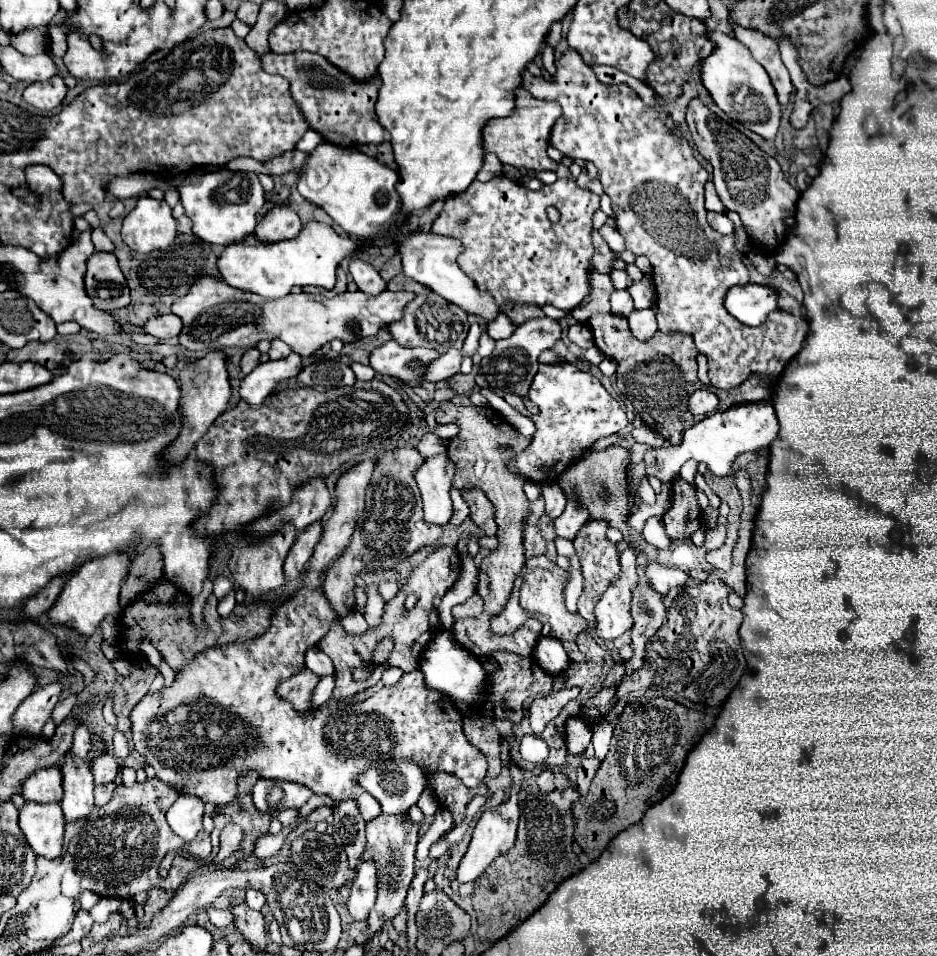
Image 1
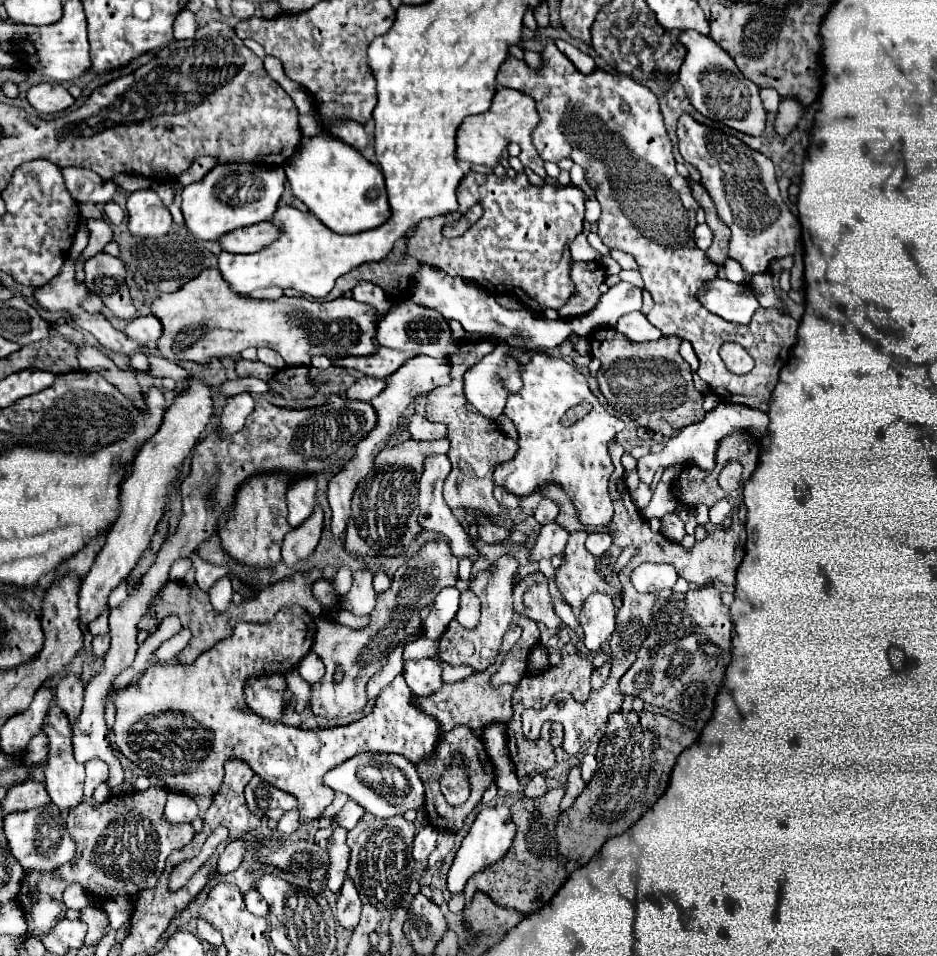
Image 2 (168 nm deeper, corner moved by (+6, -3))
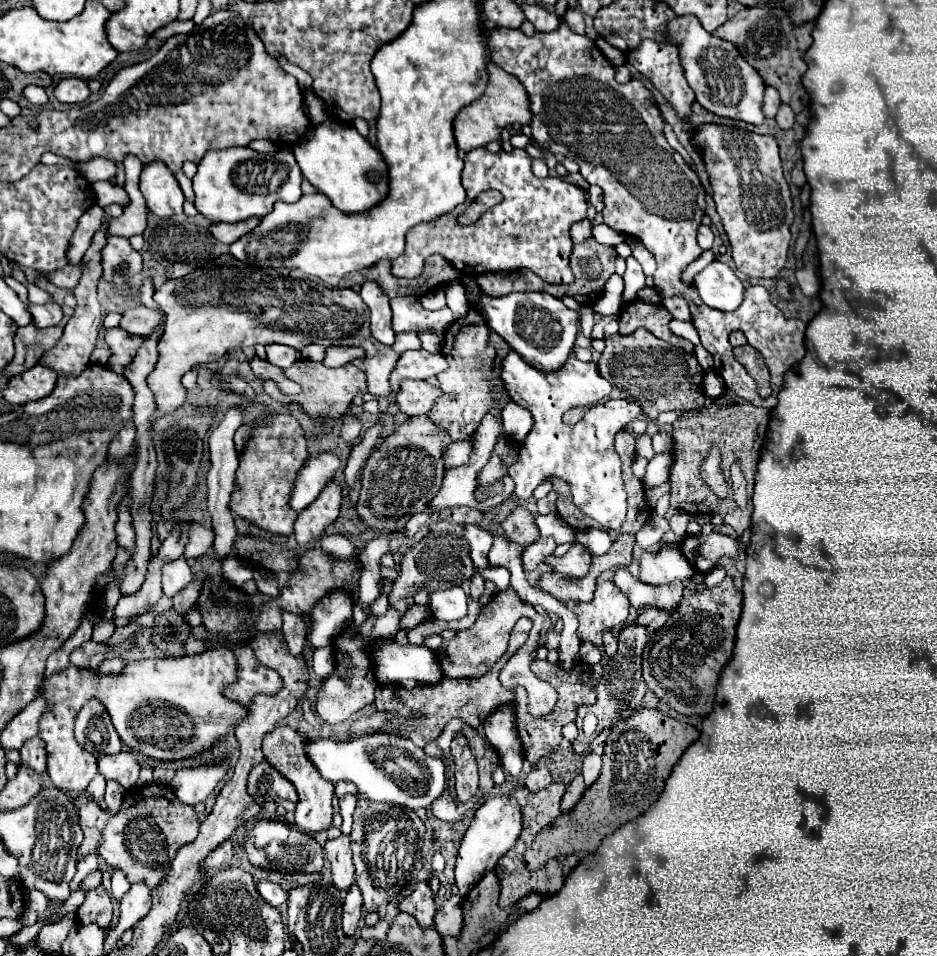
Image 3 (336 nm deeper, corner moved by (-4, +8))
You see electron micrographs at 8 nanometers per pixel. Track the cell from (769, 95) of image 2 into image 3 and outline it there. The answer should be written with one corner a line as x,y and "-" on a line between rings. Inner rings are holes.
768,86
766,92
764,92
764,98
762,98
762,114
766,118
774,118
778,108
780,108
780,96
778,96
776,88

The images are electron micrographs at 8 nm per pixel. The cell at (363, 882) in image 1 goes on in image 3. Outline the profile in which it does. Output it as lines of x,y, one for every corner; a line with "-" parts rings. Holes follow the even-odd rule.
352,884
352,888
346,892
344,914
342,914
342,930
346,936
356,934
360,918
362,918
362,896
360,896
360,888
356,888
356,884

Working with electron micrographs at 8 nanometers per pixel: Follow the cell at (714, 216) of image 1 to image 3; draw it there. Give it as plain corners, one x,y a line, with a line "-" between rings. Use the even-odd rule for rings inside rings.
700,226
698,228
698,244
700,244
700,248
710,250
712,242
714,242
714,234
712,234
710,226

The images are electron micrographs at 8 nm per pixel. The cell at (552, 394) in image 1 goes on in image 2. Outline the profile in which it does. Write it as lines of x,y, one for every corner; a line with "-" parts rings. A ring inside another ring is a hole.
544,353
532,355
532,361
522,367
524,387
518,395
510,395
504,415
518,429
518,453
508,463
496,465
494,481
506,491
524,497
540,491
546,483
558,483
576,505
578,519
584,525
606,525
612,519
612,501
608,497
608,479
614,465
608,455
608,441
624,429
624,421
610,415
590,391
586,377
562,357
-
588,401
592,411
578,423
564,427
560,417
574,405

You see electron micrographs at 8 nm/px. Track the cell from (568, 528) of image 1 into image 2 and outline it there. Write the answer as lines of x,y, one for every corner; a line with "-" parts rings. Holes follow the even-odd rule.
556,521
546,523
546,525
540,529
538,541
536,541
536,545
532,547
532,551
530,551
530,559
532,559
532,561
540,561
540,559
544,559
544,557
550,559
550,557
554,557
554,555
564,553
566,541
568,541
568,531
564,531
564,527
560,527

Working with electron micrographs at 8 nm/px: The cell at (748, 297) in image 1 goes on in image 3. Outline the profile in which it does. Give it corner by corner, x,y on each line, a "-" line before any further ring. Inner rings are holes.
714,260
694,276
694,288
702,302
714,310
736,310
744,300
744,284
736,278
732,268

